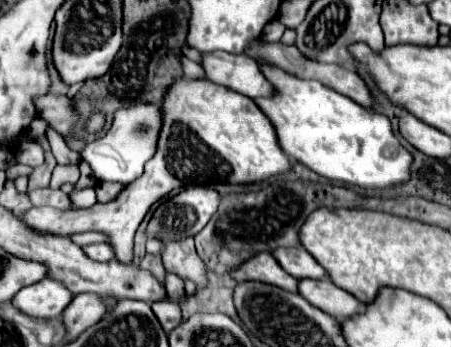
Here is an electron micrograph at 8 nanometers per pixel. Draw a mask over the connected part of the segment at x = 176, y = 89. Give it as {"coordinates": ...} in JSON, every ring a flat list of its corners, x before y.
{"coordinates":[[176,80,162,104,162,128,156,154,146,162,144,174,122,188,122,192,106,204,96,202,82,210,32,208,20,216,30,228,70,236,74,232,102,232,114,248,114,260,132,264,132,238,148,208,170,194,188,186,214,186,220,182,240,184,264,180,286,172,290,162,276,142,276,132,262,110,246,96,232,92,210,80]]}

